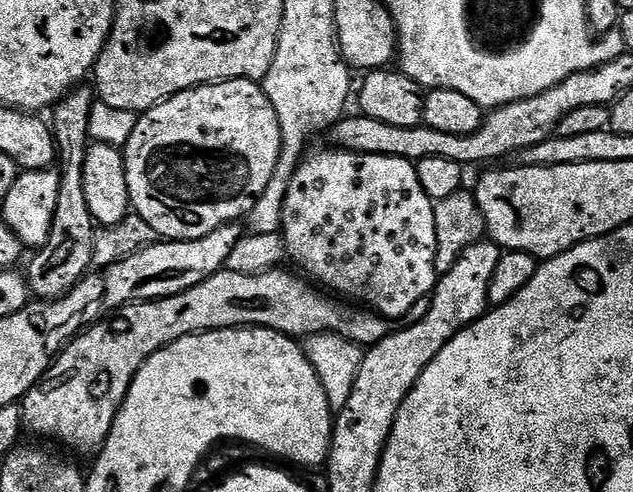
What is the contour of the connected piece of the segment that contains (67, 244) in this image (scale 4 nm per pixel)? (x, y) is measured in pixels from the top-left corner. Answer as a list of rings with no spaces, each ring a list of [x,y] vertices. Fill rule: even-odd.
[[[87,87],[72,88],[71,92],[62,97],[53,107],[57,161],[60,166],[63,164],[59,180],[57,210],[54,211],[49,239],[42,249],[32,256],[34,259],[29,271],[26,270],[25,273],[28,290],[40,300],[58,300],[63,297],[92,268],[93,243],[97,226],[86,202],[84,174],[90,135],[89,117],[97,102],[97,93],[94,88],[83,88]]]

